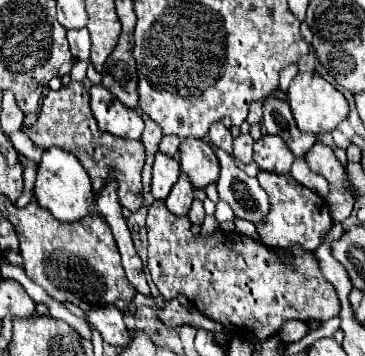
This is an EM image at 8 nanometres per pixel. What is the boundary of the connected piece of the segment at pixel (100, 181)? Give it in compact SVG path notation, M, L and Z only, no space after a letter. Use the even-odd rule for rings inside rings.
M71 81L69 85L61 87L59 91L49 91L41 103L39 117L35 125L21 129L35 147L59 147L65 151L71 151L83 169L91 177L93 193L95 197L101 193L109 177L117 179L117 197L123 207L129 211L137 211L141 207L141 169L145 165L145 147L141 141L129 141L129 139L117 139L113 135L105 135L99 127L97 121L93 119L93 113L89 109L89 89L79 83Z

